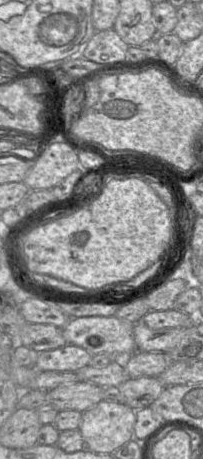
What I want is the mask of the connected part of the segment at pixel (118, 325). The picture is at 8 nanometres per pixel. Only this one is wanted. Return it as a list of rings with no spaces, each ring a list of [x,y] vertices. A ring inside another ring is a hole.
[[[87,316],[71,319],[63,327],[63,336],[67,344],[85,349],[91,355],[119,353],[134,353],[138,351],[133,335],[133,326],[136,323],[128,323],[116,316]]]

